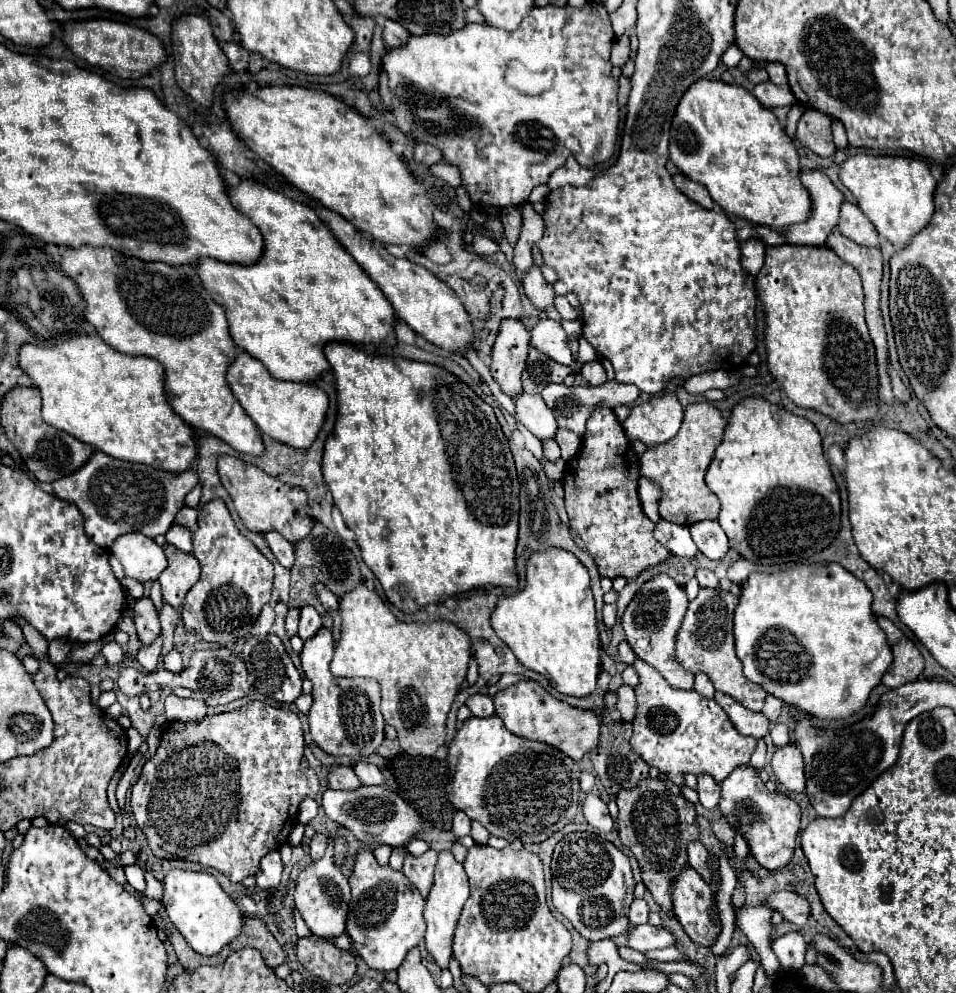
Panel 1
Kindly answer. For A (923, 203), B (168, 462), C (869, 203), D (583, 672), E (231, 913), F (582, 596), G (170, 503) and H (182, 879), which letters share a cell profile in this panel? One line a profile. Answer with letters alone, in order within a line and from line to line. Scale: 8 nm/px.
A C
B
D F
E H
G

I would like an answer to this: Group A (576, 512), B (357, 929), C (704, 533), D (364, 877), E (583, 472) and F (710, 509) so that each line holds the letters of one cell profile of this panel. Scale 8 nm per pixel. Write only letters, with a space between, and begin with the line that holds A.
A E
B D
C
F

